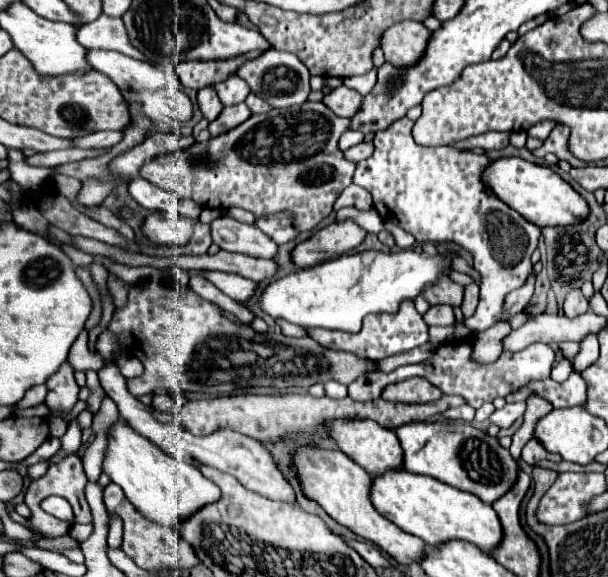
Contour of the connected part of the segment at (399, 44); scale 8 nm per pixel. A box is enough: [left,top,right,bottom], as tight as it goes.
[381,21,431,67]

